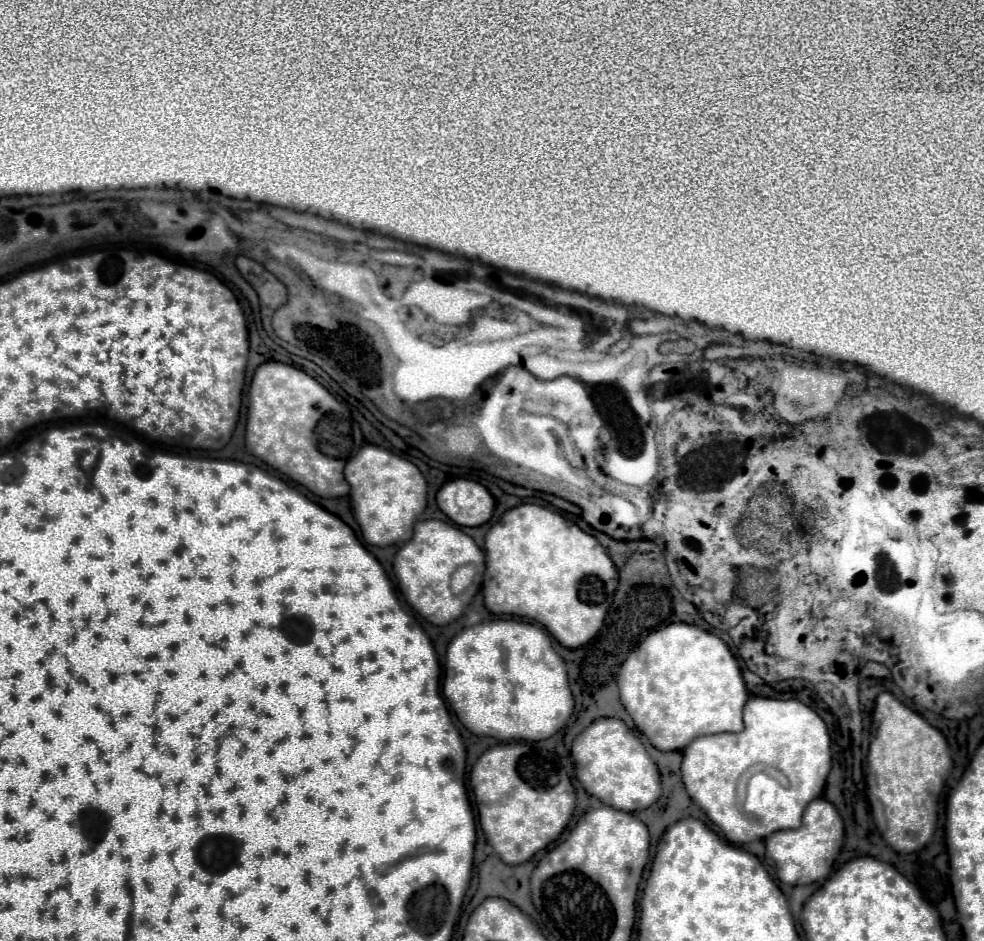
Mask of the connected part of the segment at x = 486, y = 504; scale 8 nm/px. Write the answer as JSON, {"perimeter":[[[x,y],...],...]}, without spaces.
{"perimeter":[[[454,479],[436,493],[440,511],[456,525],[478,527],[484,525],[494,511],[494,499],[486,487],[470,479]]]}

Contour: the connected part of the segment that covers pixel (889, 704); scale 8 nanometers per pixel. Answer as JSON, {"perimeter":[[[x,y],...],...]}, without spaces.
{"perimeter":[[[884,691],[876,697],[874,707],[874,737],[870,741],[868,767],[866,767],[866,783],[868,783],[868,799],[872,801],[872,821],[878,827],[884,841],[896,853],[914,853],[926,845],[926,841],[934,835],[936,827],[936,801],[942,791],[942,785],[952,769],[952,757],[948,755],[946,737],[926,723],[916,711],[902,705],[890,691]]]}

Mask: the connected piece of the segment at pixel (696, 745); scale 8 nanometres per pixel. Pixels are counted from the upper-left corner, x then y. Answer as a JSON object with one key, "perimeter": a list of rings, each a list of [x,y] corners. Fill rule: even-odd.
{"perimeter":[[[750,697],[744,707],[744,731],[696,737],[684,749],[682,781],[690,799],[708,815],[714,825],[720,827],[728,841],[750,843],[758,837],[770,835],[772,831],[798,827],[804,807],[808,807],[808,803],[820,797],[825,790],[831,763],[830,734],[826,723],[818,717],[814,709],[797,699]],[[760,763],[784,773],[784,781],[778,781],[766,771],[754,771],[746,781],[742,781],[744,773],[748,773],[752,767],[760,767]]]}

